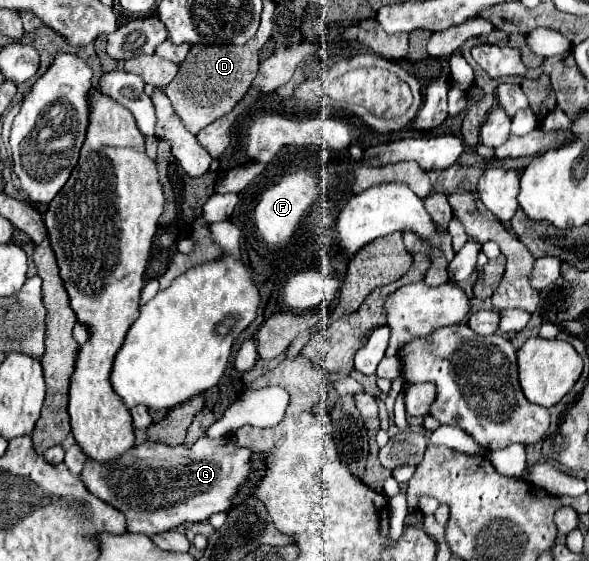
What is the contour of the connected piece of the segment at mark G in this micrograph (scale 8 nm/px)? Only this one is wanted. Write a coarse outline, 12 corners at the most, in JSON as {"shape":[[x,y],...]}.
{"shape":[[232,435],[86,459],[128,533],[228,511],[252,451]]}

